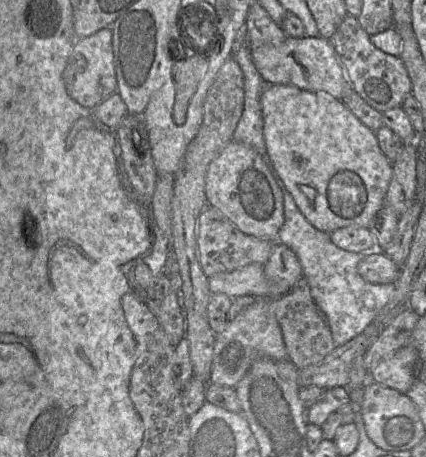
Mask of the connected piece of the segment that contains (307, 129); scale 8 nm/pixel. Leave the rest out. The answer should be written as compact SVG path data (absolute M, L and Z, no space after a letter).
M267 84L260 96L260 104L263 116L263 137L266 146L266 159L272 168L272 172L275 171L283 181L286 189L292 195L297 207L305 218L316 229L326 233L331 233L347 226L369 228L371 221L385 203L385 196L392 177L392 163L381 151L375 132L365 126L343 101L323 91L302 90L292 85Z

